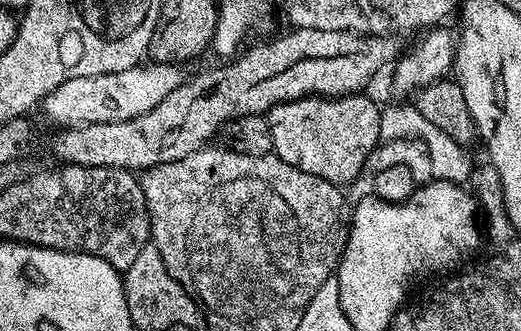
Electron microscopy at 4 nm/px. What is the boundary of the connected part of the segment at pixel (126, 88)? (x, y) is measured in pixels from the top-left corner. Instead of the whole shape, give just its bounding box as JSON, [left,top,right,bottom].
[42,62,182,129]

